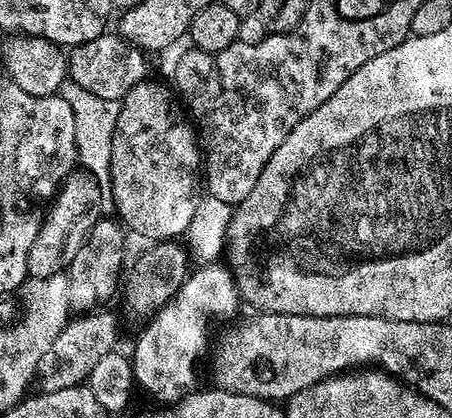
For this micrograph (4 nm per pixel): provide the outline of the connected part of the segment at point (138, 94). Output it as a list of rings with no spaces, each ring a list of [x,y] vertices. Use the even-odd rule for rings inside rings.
[[[138,81],[120,100],[121,112],[111,145],[111,202],[117,206],[120,222],[130,232],[133,230],[137,235],[146,235],[149,241],[173,241],[181,237],[177,235],[184,236],[188,232],[192,221],[193,190],[199,187],[199,144],[194,128],[173,112],[173,103],[169,100],[170,88],[149,82]]]

